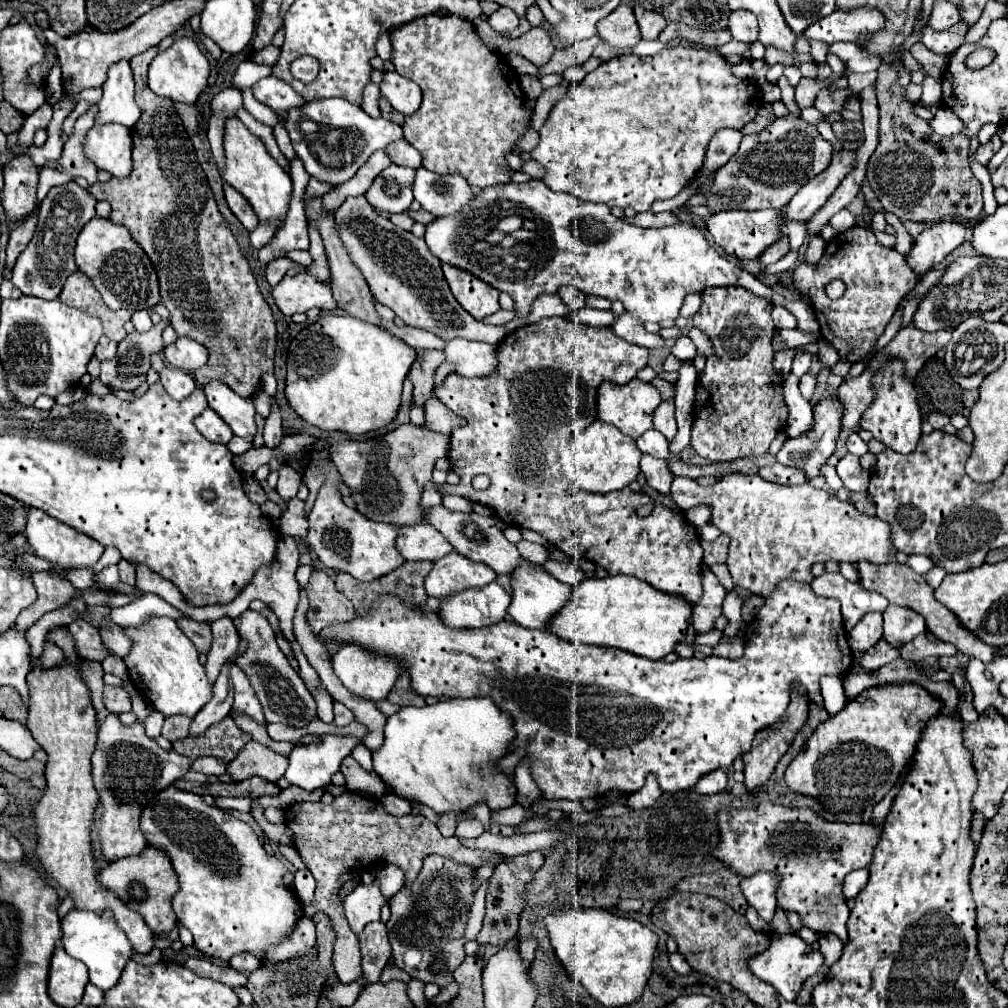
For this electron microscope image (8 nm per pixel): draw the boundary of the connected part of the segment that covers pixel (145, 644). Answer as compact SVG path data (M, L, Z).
M168 616L150 618L136 628L126 628L126 634L134 644L124 662L140 696L150 700L152 708L164 714L164 718L176 714L194 718L208 704L214 692L204 666L198 662L198 650L188 640L188 636Z

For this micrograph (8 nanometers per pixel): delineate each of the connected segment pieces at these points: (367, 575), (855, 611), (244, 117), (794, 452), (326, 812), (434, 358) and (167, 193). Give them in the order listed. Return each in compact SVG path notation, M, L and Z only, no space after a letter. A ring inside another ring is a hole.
M312 460L312 462L316 468L324 470L324 484L316 496L312 512L308 514L308 524L310 524L308 546L320 558L320 562L326 568L348 572L360 580L376 580L392 572L400 564L404 564L404 558L396 548L400 526L390 522L374 522L364 514L348 508L342 502L342 494L338 488L344 482L332 460Z
M822 574L814 578L810 584L818 596L836 598L842 604L842 618L846 630L858 624L858 620L868 612L884 612L888 600L876 592L862 588L860 584L852 584L842 574Z
M240 108L240 120L244 122L244 126L246 126L256 138L260 138L260 140L264 142L268 154L282 166L282 170L284 170L284 172L290 172L290 164L288 164L288 160L284 158L284 154L280 152L280 148L278 148L278 144L276 144L276 140L274 140L274 136L272 136L272 128L256 122L244 108Z
M836 398L822 400L818 406L814 406L814 424L812 424L812 430L804 432L798 438L788 438L784 442L784 446L782 446L782 450L778 452L778 462L786 464L786 466L800 468L806 474L808 482L814 482L816 478L820 478L822 476L820 466L826 464L826 460L834 454L836 438L840 434L840 418L842 418L840 402Z
M344 792L342 796L334 798L332 804L322 804L322 802L294 804L286 808L286 826L294 832L296 850L300 852L302 860L306 862L306 866L316 878L316 896L314 896L316 900L314 904L304 906L304 916L312 918L318 910L322 910L332 918L332 924L338 932L332 964L342 984L350 984L362 976L360 946L358 946L356 936L352 936L352 930L348 928L344 902L340 898L340 890L342 890L340 876L344 870L362 862L374 864L376 860L384 864L394 864L402 868L406 876L404 886L412 888L422 868L422 860L430 854L440 854L440 856L448 856L456 864L468 864L472 868L478 868L476 870L478 876L474 882L474 888L478 890L482 882L488 880L488 876L492 874L492 866L508 860L506 856L500 856L494 852L470 850L456 836L444 838L438 832L438 828L420 814L406 814L406 816L388 814L380 802L364 798L362 794L356 794L356 792ZM480 866L486 866L486 868L480 868Z
M420 348L416 350L416 356L408 378L414 384L414 404L424 404L434 390L434 372L444 362L444 352Z
M158 46L148 48L146 52L134 56L130 60L134 80L136 80L136 104L142 110L142 118L132 128L132 162L134 168L130 176L126 178L112 178L106 184L96 182L90 186L90 194L94 194L96 200L106 200L112 204L110 220L114 224L126 226L136 240L136 244L148 254L152 260L152 266L160 280L160 298L162 304L170 312L172 328L178 336L188 336L202 346L208 348L208 362L200 370L194 372L194 378L200 386L208 384L210 380L222 380L228 384L236 394L242 398L252 398L254 392L260 386L260 376L264 372L272 372L272 358L274 358L274 346L276 346L276 326L270 312L270 306L262 298L256 278L250 272L248 260L240 254L240 248L236 244L236 238L226 226L226 220L218 212L218 206L214 202L212 190L206 182L206 176L196 160L196 152L192 148L190 138L184 132L184 126L172 106L172 100L166 100L146 86L148 66L158 54ZM260 342L266 342L266 352L260 354Z

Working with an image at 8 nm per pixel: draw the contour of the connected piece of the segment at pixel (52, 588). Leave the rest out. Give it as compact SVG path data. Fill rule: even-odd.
M34 572L30 580L38 592L38 600L18 616L16 624L20 630L30 628L42 614L62 608L76 596L76 588L58 574L48 576L48 572Z

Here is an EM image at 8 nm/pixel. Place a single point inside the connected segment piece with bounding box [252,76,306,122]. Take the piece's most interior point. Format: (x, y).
(280, 96)

